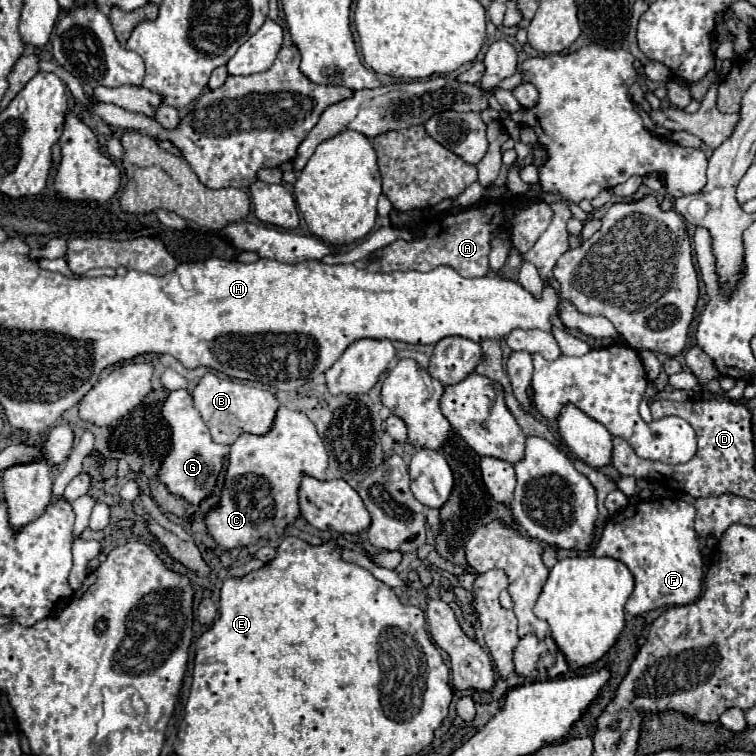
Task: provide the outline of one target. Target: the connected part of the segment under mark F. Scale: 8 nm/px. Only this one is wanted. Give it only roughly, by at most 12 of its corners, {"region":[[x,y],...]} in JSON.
{"region":[[628,504],[594,556],[620,560],[636,586],[630,616],[702,594],[696,508]]}

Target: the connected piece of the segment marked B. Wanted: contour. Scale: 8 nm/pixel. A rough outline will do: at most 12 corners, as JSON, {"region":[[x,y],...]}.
{"region":[[202,376],[192,398],[218,444],[266,434],[280,402],[256,386]]}

